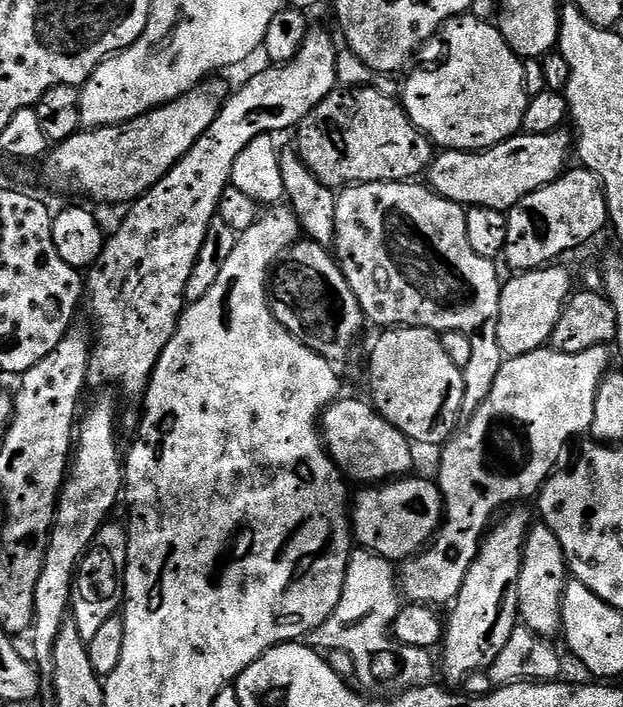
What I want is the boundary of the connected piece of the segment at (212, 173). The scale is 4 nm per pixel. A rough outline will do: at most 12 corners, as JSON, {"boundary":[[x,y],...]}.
{"boundary":[[309,31],[243,82],[86,272],[88,384],[143,397],[234,162],[337,91]]}

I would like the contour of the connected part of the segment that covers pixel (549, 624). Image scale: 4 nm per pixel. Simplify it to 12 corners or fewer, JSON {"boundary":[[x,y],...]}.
{"boundary":[[529,527],[518,606],[523,627],[561,631],[570,583],[562,542]]}

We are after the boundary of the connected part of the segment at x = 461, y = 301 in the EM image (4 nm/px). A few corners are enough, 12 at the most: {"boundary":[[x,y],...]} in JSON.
{"boundary":[[424,182],[349,184],[334,255],[365,317],[472,338],[461,417],[506,357],[502,277]]}

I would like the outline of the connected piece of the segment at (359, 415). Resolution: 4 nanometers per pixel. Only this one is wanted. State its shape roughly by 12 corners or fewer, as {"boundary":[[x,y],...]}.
{"boundary":[[367,399],[324,411],[322,435],[349,481],[411,473],[413,441]]}

